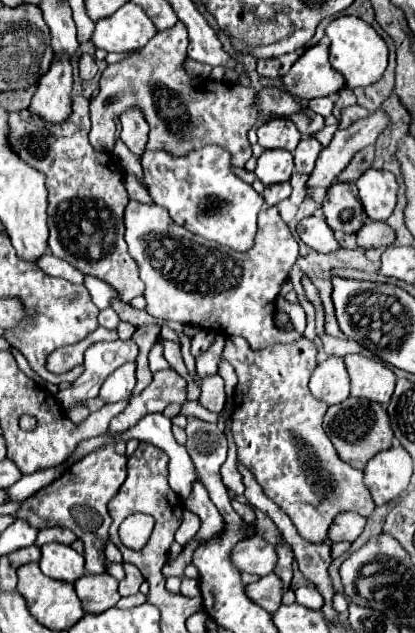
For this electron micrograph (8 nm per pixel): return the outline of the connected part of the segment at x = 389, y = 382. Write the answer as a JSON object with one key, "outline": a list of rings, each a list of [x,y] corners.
{"outline":[[[347,354],[345,366],[351,378],[351,396],[375,400],[379,404],[391,400],[397,378],[383,362],[361,354]]]}

